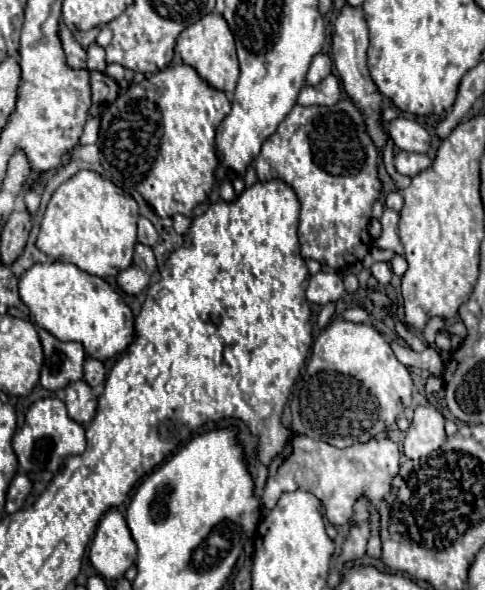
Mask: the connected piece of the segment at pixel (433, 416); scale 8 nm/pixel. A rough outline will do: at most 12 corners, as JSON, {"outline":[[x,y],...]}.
{"outline":[[418,405],[404,439],[408,459],[436,451],[446,439],[444,417]]}

